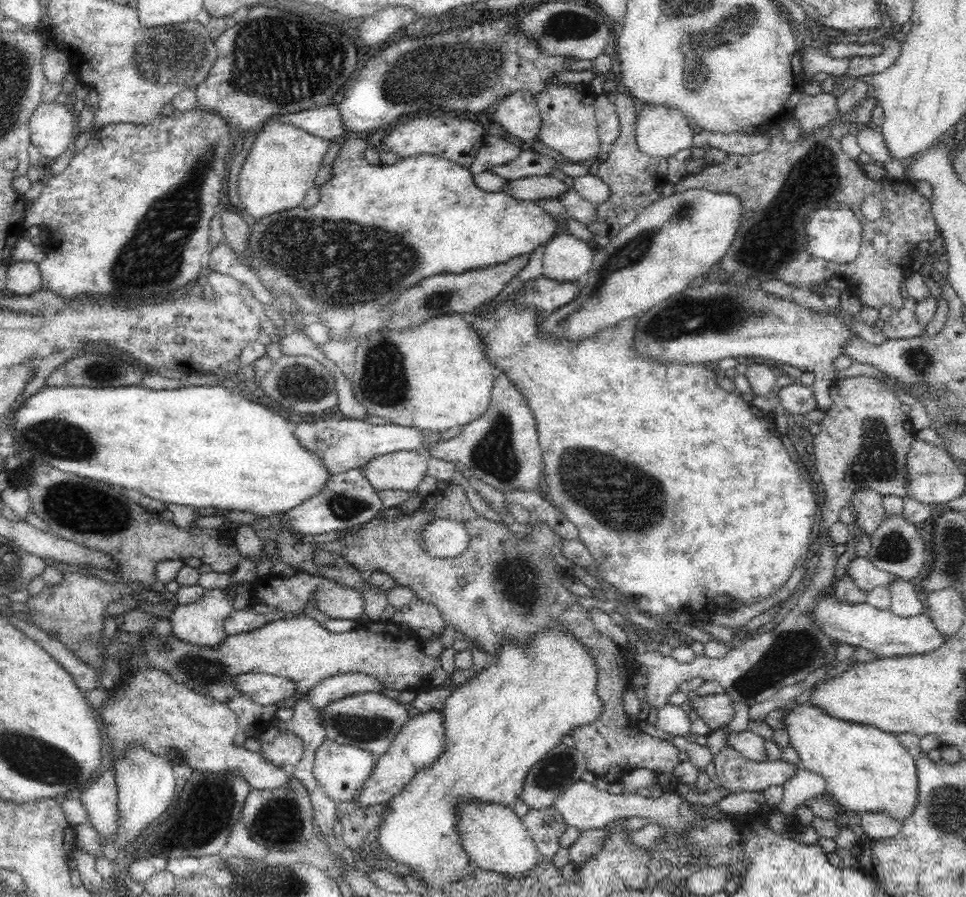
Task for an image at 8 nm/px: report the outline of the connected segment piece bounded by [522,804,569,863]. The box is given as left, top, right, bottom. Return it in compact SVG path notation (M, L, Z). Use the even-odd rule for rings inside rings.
M553 804L538 810L530 809L522 817L522 821L542 859L550 863L556 852L560 850L561 836L569 827L561 812Z

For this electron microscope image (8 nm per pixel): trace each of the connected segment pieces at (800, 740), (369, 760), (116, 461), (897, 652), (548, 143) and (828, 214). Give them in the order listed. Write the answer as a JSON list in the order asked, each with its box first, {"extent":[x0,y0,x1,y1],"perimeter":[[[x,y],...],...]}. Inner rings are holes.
[{"extent":[774,700,916,821],"perimeter":[[[788,700],[785,705],[774,708],[782,712],[781,723],[788,734],[789,745],[798,753],[799,765],[805,770],[819,774],[826,781],[826,793],[831,794],[844,808],[854,812],[887,812],[894,818],[903,821],[916,802],[915,760],[908,750],[898,742],[897,736],[878,730],[871,724],[858,724],[830,716],[821,708],[810,704]]]},{"extent":[313,738,380,802],"perimeter":[[[325,738],[315,752],[313,774],[320,790],[333,802],[350,802],[359,797],[365,782],[376,770],[379,758],[380,755],[362,750],[360,747],[341,745]]]},{"extent":[14,385,332,519],"perimeter":[[[141,385],[119,386],[116,388],[42,387],[37,394],[30,396],[24,402],[22,408],[18,408],[14,420],[14,440],[21,444],[24,451],[39,456],[43,462],[52,468],[82,476],[82,478],[102,480],[102,482],[110,482],[110,484],[118,484],[118,486],[124,486],[124,488],[138,490],[150,499],[176,506],[190,506],[194,509],[210,508],[228,512],[242,511],[256,515],[260,519],[268,519],[273,515],[290,512],[290,510],[298,508],[300,504],[316,498],[318,494],[322,494],[326,490],[326,485],[330,484],[330,477],[332,476],[322,459],[298,442],[297,436],[293,433],[293,420],[277,416],[262,405],[246,400],[235,389],[222,385],[188,386],[171,390],[153,390]]]},{"extent":[814,594,942,658],"perimeter":[[[830,594],[825,595],[816,605],[814,619],[820,625],[822,631],[832,640],[840,644],[852,644],[870,650],[877,658],[902,657],[916,654],[928,654],[942,646],[941,632],[932,624],[929,613],[923,612],[914,618],[899,618],[890,609],[879,609],[868,603],[850,605],[840,603]]]},{"extent":[536,82,601,163],"perimeter":[[[553,82],[536,94],[539,108],[540,126],[537,140],[550,150],[565,156],[572,163],[594,162],[601,159],[599,151],[599,135],[595,117],[594,101],[597,94],[590,85],[562,84]]]},{"extent":[807,203,861,263],"perimeter":[[[834,203],[808,215],[807,249],[812,256],[823,258],[829,262],[846,263],[859,255],[861,247],[860,221],[844,203]]]}]

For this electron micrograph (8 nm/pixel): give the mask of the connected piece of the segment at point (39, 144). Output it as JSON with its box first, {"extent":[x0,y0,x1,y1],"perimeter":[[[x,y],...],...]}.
{"extent":[29,104,76,160],"perimeter":[[[64,104],[39,105],[30,117],[29,134],[41,156],[55,160],[64,153],[73,141],[76,118]]]}

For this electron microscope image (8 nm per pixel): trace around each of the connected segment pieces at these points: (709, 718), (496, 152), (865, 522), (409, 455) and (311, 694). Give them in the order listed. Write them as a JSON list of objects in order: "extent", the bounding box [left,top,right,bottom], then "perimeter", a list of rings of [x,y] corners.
[{"extent":[692,693,733,730],"perimeter":[[[724,693],[696,697],[692,700],[692,706],[712,730],[728,724],[733,719],[733,702]]]},{"extent":[468,134,523,178],"perimeter":[[[489,134],[486,135],[483,146],[484,148],[476,155],[474,162],[468,169],[472,178],[478,173],[488,170],[490,166],[506,164],[507,162],[518,158],[523,152],[518,144],[506,142],[506,140],[496,138],[496,136],[491,136]]]},{"extent":[850,490,888,538],"perimeter":[[[862,490],[852,496],[850,509],[856,518],[855,522],[862,534],[870,538],[888,516],[882,508],[881,501],[882,497],[870,490]]]},{"extent":[364,450,428,494],"perimeter":[[[418,450],[386,452],[371,457],[364,466],[364,473],[377,494],[384,490],[412,493],[427,474],[428,461]]]},{"extent":[308,672,385,709],"perimeter":[[[346,672],[346,674],[328,676],[316,684],[308,692],[308,701],[316,709],[347,696],[367,692],[384,695],[385,689],[379,680],[369,674]]]}]

